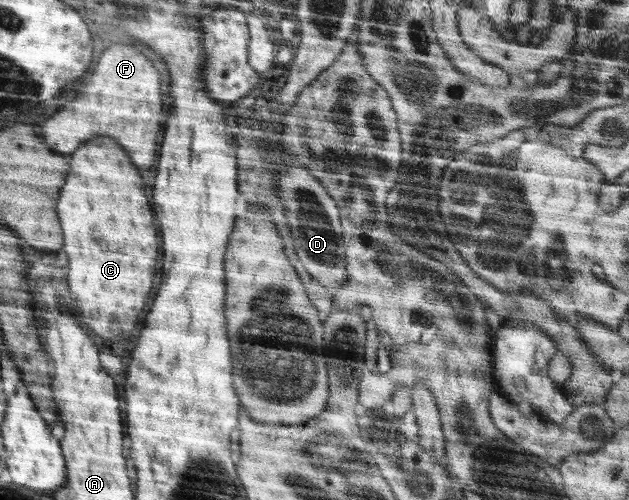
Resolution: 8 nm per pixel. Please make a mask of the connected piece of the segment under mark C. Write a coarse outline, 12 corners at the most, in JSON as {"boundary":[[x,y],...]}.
{"boundary":[[116,141],[72,155],[70,285],[100,337],[142,313],[158,233]]}

